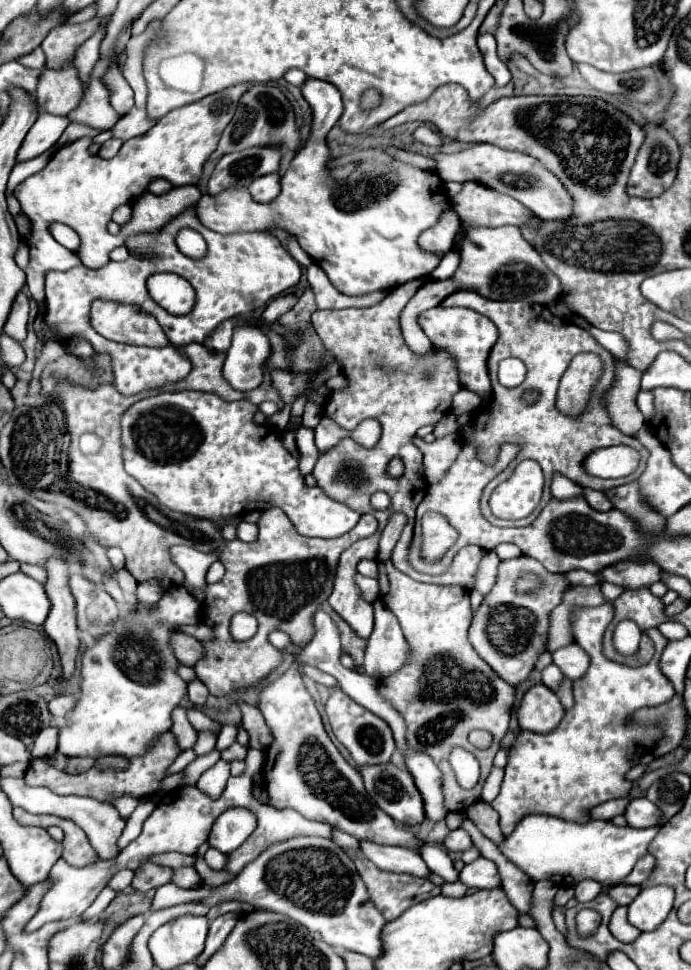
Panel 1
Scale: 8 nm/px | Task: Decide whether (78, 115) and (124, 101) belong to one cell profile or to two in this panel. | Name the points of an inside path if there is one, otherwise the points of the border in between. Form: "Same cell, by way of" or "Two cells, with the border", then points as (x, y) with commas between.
Two cells, with the border (118, 62), (110, 68), (110, 71), (107, 71), (104, 80), (107, 84), (107, 89), (110, 89), (111, 105), (118, 112), (119, 117)

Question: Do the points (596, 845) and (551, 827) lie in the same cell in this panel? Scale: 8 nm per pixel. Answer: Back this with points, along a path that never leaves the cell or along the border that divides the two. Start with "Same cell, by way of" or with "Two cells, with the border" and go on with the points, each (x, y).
Same cell, by way of (573, 840)

